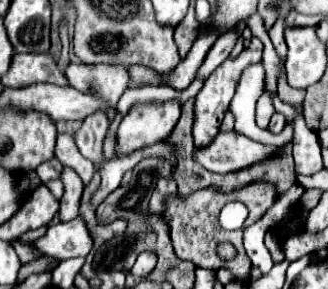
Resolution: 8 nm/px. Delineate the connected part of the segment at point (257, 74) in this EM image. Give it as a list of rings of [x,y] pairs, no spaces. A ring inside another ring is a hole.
[[[262,61],[256,65],[250,65],[248,69],[242,71],[242,77],[238,81],[236,87],[236,95],[230,103],[230,113],[234,113],[236,117],[236,129],[240,129],[240,133],[246,133],[250,139],[254,141],[262,141],[266,145],[286,145],[292,141],[292,125],[288,123],[286,129],[278,135],[264,131],[256,125],[254,121],[254,107],[258,97],[262,95],[262,87],[264,87],[264,65]]]

